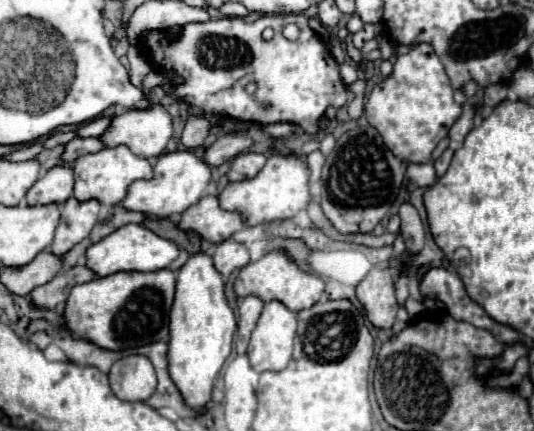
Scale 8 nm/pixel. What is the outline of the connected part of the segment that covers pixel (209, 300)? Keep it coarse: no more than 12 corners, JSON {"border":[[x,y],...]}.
{"border":[[212,258],[176,276],[168,372],[202,412],[236,318]]}

